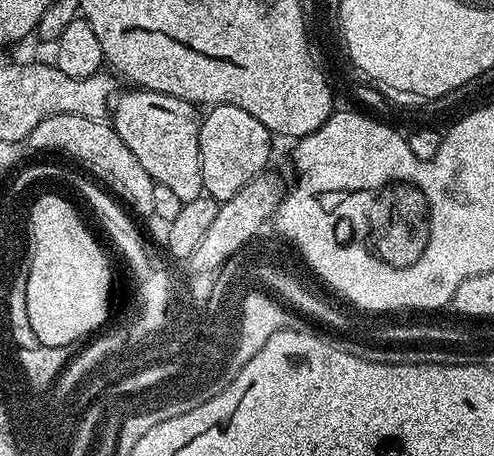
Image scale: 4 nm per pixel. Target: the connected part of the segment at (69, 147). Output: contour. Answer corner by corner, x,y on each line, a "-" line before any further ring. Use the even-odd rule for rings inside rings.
62,113
54,117
46,117
46,121
38,121
38,125
34,125
34,129
28,134
26,143
36,151
61,151
62,154
77,159
82,166
89,167
93,171
88,170
97,180
107,184
111,194
125,208
130,209
133,216
154,216
154,185
156,183
150,177
150,173
142,169
138,157
134,157
134,153
126,149
126,141
118,137
111,122
103,118
91,119
78,117
74,113

